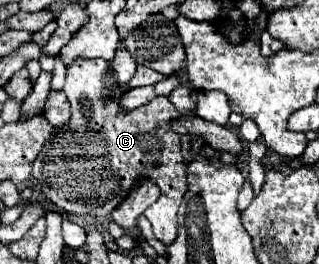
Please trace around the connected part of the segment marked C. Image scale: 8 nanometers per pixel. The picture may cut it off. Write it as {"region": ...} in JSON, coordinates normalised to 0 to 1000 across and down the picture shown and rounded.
{"region":[[[373,159],[354,235],[329,235],[317,220],[285,220],[285,227],[235,220],[210,250],[210,303],[197,333],[223,394],[223,455],[204,470],[204,485],[172,492],[179,515],[166,508],[154,538],[135,553],[129,583],[103,614],[97,667],[129,705],[129,727],[141,735],[141,750],[160,758],[185,795],[241,811],[279,841],[298,841],[304,826],[335,826],[348,795],[404,735],[411,705],[436,674],[473,674],[505,712],[505,742],[492,773],[455,795],[455,818],[480,856],[486,902],[505,909],[511,924],[530,924],[555,894],[555,788],[586,720],[586,682],[580,682],[586,652],[580,652],[580,614],[561,561],[567,553],[561,515],[530,485],[530,455],[555,447],[561,424],[517,364],[492,364],[436,409],[392,417],[373,394],[392,356],[379,341],[379,318],[404,311],[417,280],[423,280],[423,220],[404,205],[386,159]]]}

